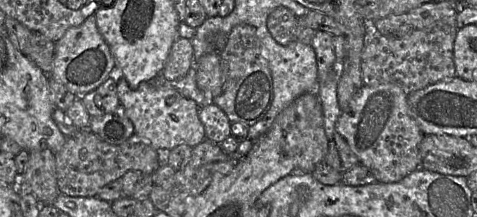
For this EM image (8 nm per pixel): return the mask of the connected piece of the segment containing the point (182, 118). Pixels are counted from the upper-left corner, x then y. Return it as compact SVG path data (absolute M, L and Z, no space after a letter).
M118 75L117 94L127 117L134 125L135 134L161 153L166 153L179 145L194 148L206 140L204 127L199 119L200 107L177 90L161 87L154 84L154 81L141 82L136 89L132 89L127 80Z

